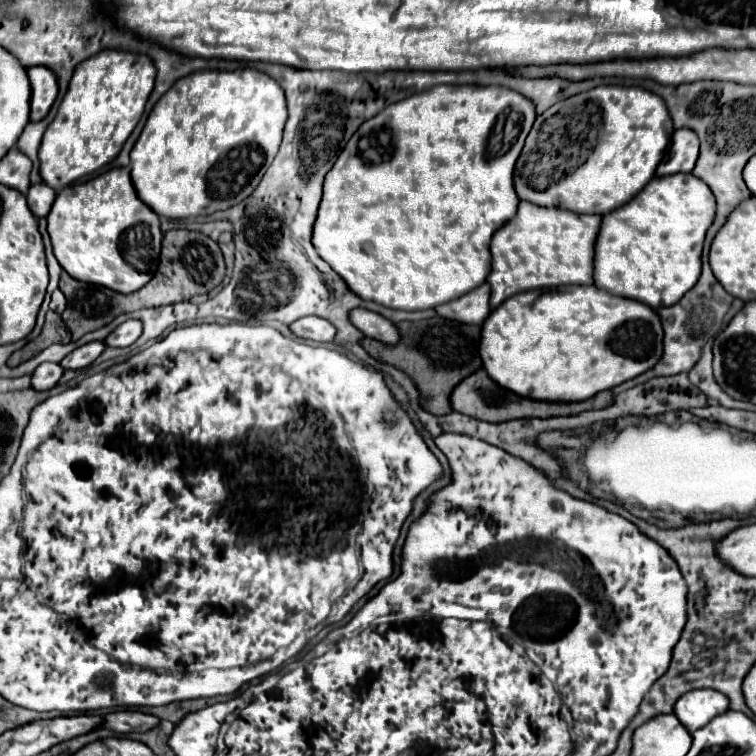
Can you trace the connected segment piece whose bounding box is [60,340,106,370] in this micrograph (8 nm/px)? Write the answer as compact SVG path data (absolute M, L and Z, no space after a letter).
M98 340L88 342L88 344L76 348L74 352L70 352L70 354L60 362L60 366L66 368L66 370L86 368L86 366L90 366L90 364L104 352L104 348L106 348L104 342L98 342Z

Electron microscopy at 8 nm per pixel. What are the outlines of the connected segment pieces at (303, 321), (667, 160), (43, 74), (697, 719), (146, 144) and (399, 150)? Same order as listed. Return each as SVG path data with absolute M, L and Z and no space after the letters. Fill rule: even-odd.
M306 316L306 318L300 318L296 322L290 324L292 332L300 338L308 338L308 340L316 340L316 342L332 342L334 336L336 336L336 328L320 318L320 316Z
M680 128L672 136L672 146L662 158L656 176L668 176L676 172L692 172L698 160L698 136L694 130Z
M32 66L28 70L28 76L30 76L30 84L32 84L30 120L38 122L48 114L52 102L58 96L58 80L56 80L54 72L44 66Z
M692 690L676 702L674 714L688 732L706 726L714 716L728 712L730 700L718 690Z
M256 68L202 70L174 82L156 102L146 126L130 152L132 182L144 204L166 218L188 218L226 210L246 200L272 164L286 124L284 90L274 78Z
M434 86L422 94L414 94L402 102L386 106L380 114L366 120L358 132L348 140L346 148L338 156L334 168L326 174L324 180L324 196L318 210L318 220L314 224L312 244L316 252L338 272L346 284L364 300L372 300L376 304L398 308L398 310L428 310L450 300L464 296L466 292L478 288L486 282L492 270L490 258L490 240L498 228L502 228L508 220L512 220L518 212L520 198L514 190L512 174L516 160L524 148L524 140L536 120L534 102L526 96L510 90L506 86Z

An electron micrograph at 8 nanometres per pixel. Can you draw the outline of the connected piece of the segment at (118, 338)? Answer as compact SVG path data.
M126 320L106 338L106 344L124 348L124 346L134 344L140 338L140 334L142 334L142 322L140 320Z

